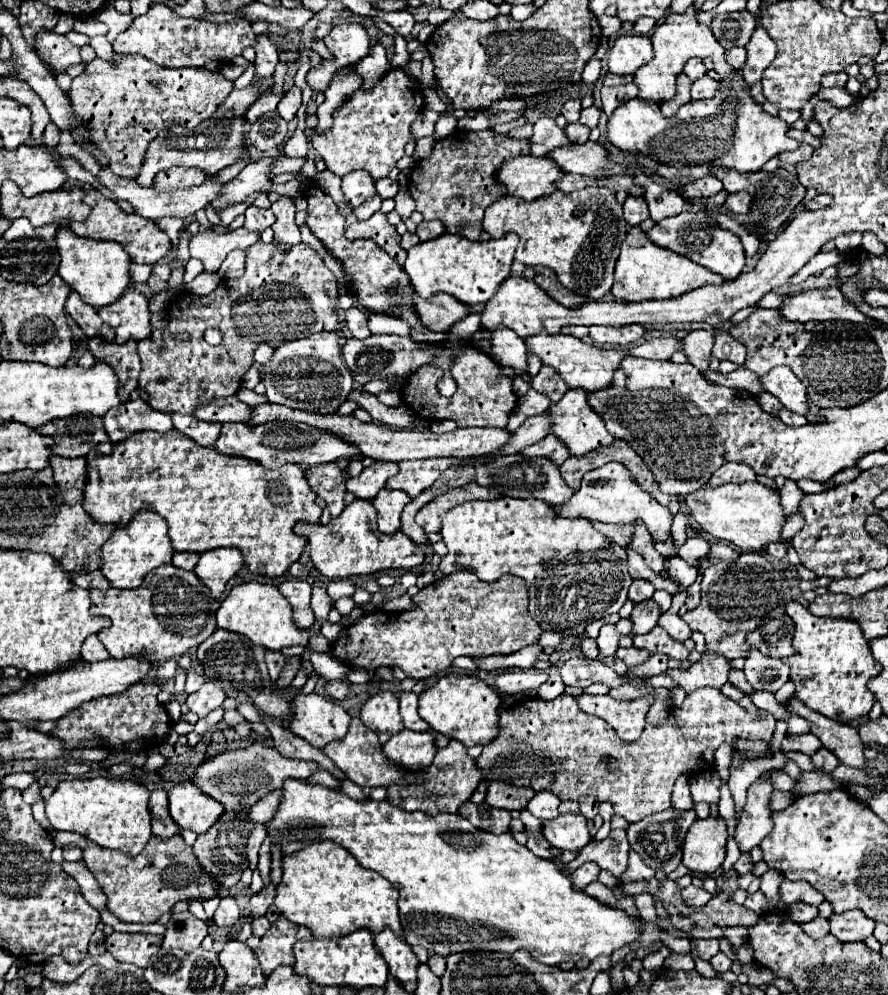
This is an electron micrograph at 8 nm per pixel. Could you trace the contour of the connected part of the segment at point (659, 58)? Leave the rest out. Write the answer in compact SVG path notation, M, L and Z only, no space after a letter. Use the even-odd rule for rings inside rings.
M669 14L665 18L665 22L655 26L651 42L653 42L655 58L633 74L633 78L635 78L633 82L639 88L639 98L651 98L657 104L661 104L665 100L671 100L673 94L675 94L675 80L677 80L679 72L683 72L683 66L687 64L689 58L707 58L709 56L713 60L713 64L715 64L715 70L721 74L721 78L729 78L735 72L725 62L723 46L715 40L713 32L707 26L701 26L697 22L695 16Z

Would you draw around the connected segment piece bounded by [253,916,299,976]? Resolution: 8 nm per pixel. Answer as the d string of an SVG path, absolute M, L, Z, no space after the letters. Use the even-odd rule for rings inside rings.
M279 916L277 922L271 924L267 934L261 938L259 948L253 952L259 958L261 970L265 976L269 976L277 966L293 966L293 944L299 940L299 926L289 922L287 918Z

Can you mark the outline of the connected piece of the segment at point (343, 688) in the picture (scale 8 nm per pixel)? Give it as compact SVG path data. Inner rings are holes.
M335 680L335 682L327 682L325 684L325 692L333 700L345 700L349 696L349 686L347 686L345 680Z

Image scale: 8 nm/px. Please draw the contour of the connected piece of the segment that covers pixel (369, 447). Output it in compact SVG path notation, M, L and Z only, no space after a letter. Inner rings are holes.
M259 404L251 408L251 418L247 420L249 426L259 426L265 422L301 422L317 430L331 430L331 434L339 434L339 438L347 438L363 456L373 460L385 460L385 462L401 462L401 460L423 460L423 458L439 458L439 456L455 456L455 458L475 458L485 456L489 452L495 452L503 448L503 444L509 440L507 430L497 428L457 428L455 432L447 434L433 434L429 428L405 428L405 430L393 430L387 426L379 426L375 422L367 424L357 420L355 416L341 416L341 414L317 414L317 412L305 412L305 410L293 410L281 404Z

